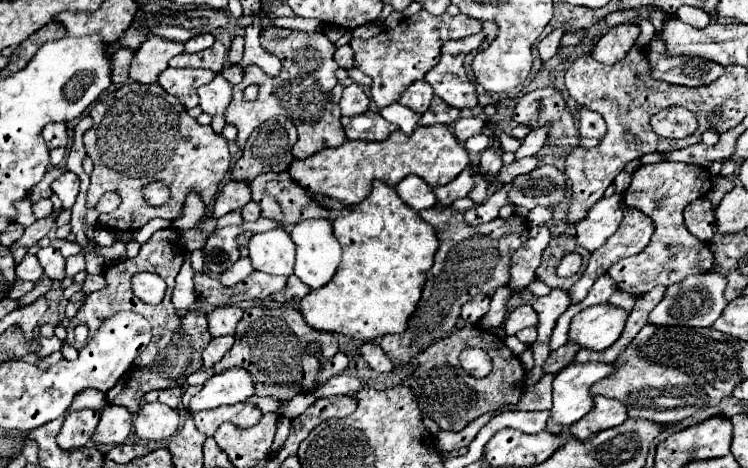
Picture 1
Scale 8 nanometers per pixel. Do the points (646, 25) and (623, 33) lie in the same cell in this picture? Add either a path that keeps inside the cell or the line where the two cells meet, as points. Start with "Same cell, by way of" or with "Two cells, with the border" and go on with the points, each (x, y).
Two cells, with the border (633, 48), (633, 45), (636, 43), (636, 40), (638, 39), (641, 32), (639, 23)

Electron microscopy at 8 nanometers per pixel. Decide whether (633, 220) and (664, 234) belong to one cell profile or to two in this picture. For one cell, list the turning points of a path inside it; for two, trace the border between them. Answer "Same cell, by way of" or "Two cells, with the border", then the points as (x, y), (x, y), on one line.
Two cells, with the border (607, 273), (612, 264), (642, 252), (650, 244), (650, 240), (654, 235), (655, 226), (652, 218), (642, 211), (627, 209)

